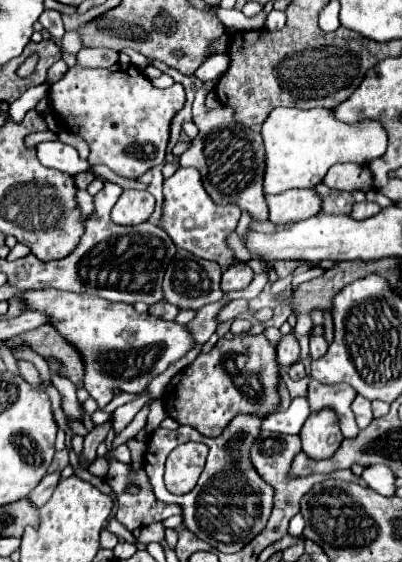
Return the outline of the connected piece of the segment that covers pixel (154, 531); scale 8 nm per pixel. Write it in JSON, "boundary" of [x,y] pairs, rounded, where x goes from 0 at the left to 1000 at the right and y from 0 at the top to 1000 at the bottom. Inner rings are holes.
{"boundary":[[[381,931],[366,938],[351,941],[351,950],[336,963],[336,968],[371,968],[376,964],[396,964],[400,959],[408,959],[410,954],[410,938],[405,931]]]}

